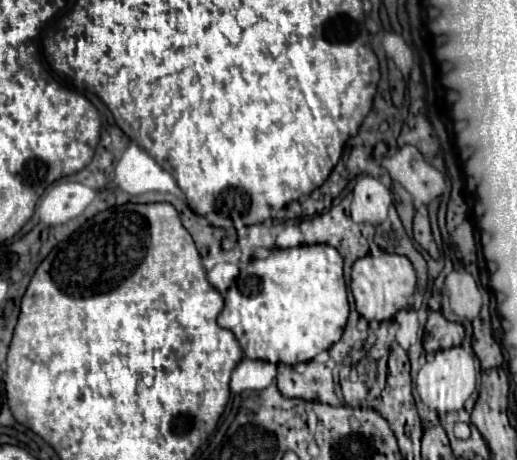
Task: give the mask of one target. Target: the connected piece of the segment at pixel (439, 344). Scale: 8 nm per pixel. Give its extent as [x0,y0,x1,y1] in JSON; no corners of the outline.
[424,312,464,352]

